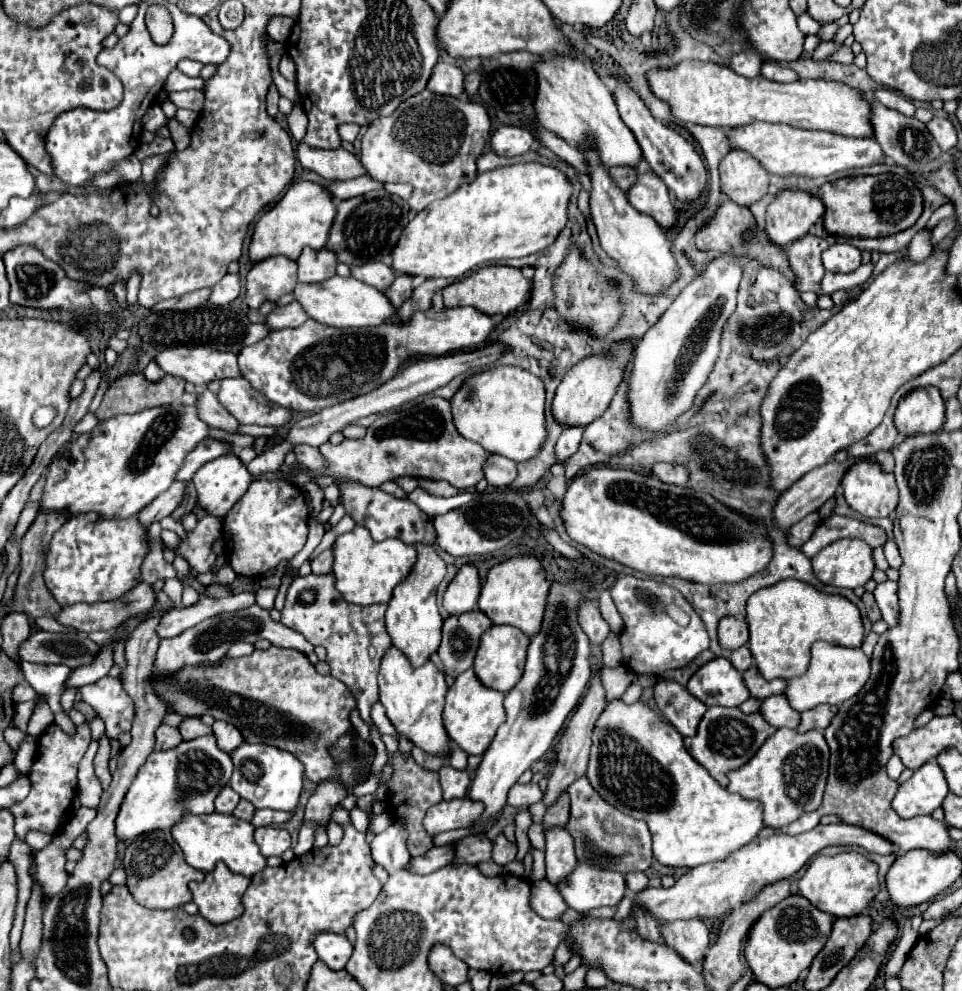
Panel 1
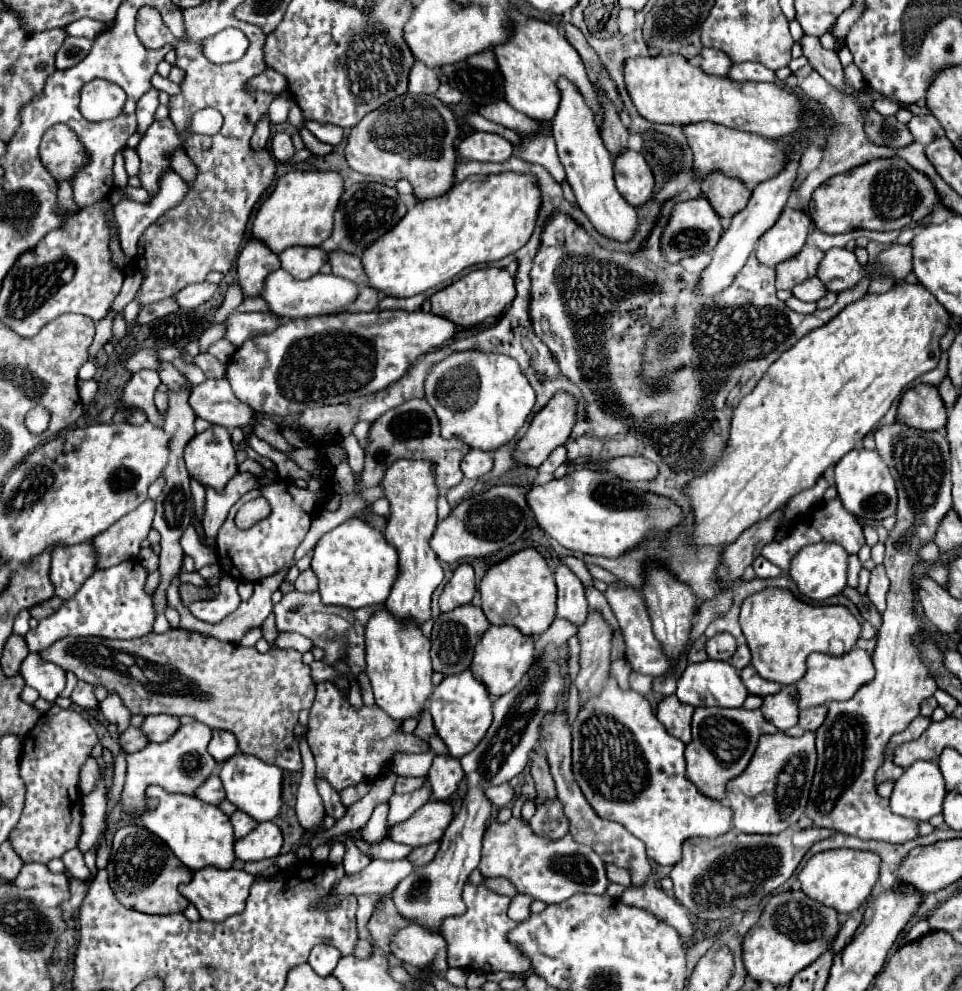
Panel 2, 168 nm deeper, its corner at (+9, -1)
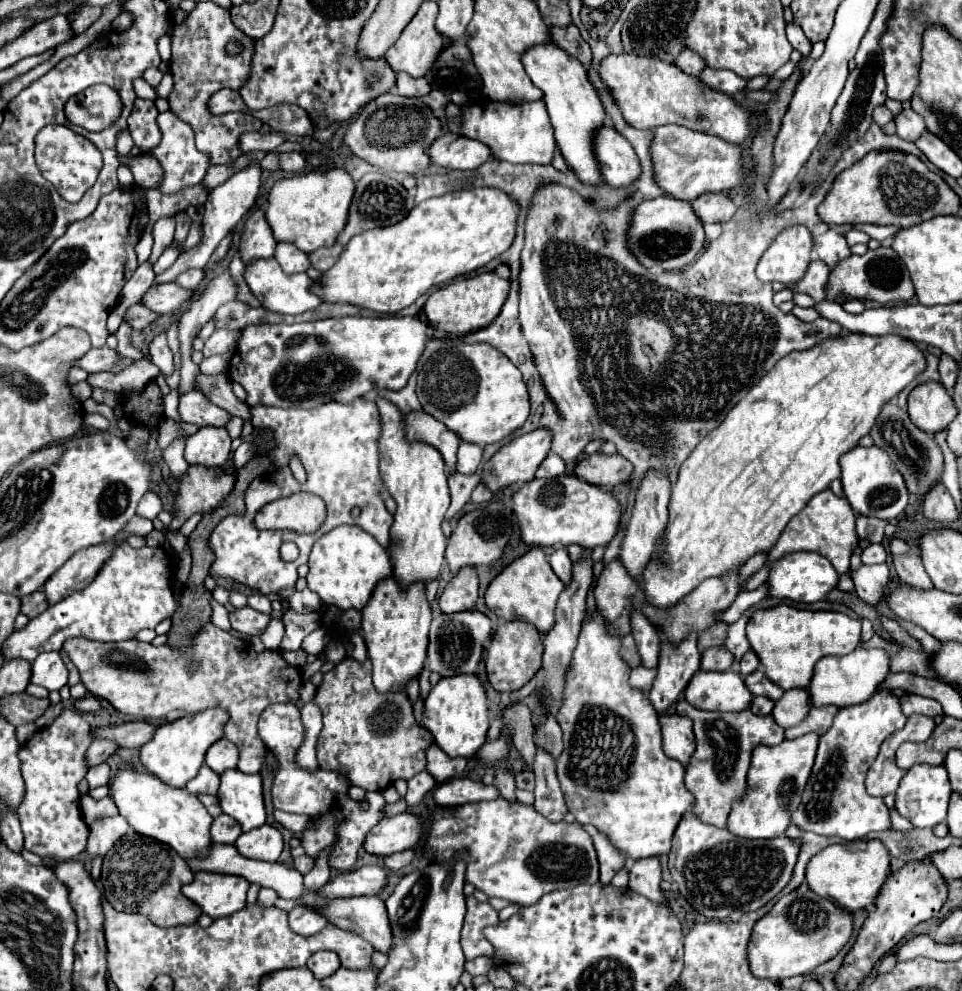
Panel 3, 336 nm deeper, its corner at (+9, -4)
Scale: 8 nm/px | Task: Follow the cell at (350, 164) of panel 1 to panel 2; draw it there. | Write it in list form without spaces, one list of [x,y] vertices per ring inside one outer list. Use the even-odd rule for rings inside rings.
[[[277,132],[271,140],[271,154],[275,160],[287,160],[295,154],[295,148],[293,148],[293,142],[291,142],[291,136],[285,134],[285,132]]]

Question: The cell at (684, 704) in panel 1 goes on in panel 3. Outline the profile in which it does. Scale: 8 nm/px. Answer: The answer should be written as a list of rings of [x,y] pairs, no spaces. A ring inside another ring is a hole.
[[[663,713],[659,721],[663,729],[663,751],[681,763],[687,763],[695,751],[693,721],[679,713]]]

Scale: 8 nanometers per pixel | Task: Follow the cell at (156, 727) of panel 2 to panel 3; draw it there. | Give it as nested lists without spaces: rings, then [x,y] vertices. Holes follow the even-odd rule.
[[[125,721],[121,725],[93,729],[93,735],[117,741],[119,745],[129,747],[129,749],[139,749],[153,739],[155,731],[157,731],[157,725],[149,721]]]

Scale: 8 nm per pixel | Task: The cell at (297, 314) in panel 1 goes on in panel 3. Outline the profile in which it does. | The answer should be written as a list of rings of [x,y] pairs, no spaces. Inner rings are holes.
[[[217,329],[207,341],[205,341],[205,349],[203,355],[211,357],[211,355],[225,355],[235,351],[235,343],[241,339],[241,331],[235,329]]]

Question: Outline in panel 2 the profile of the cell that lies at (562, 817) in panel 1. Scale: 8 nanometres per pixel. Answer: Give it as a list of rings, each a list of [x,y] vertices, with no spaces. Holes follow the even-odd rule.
[[[537,748],[533,750],[533,756],[531,758],[531,776],[535,780],[535,786],[537,786],[537,800],[535,804],[541,804],[545,802],[547,798],[555,798],[557,792],[555,792],[555,782],[553,782],[553,776],[549,772],[549,764],[547,764],[547,758],[543,754],[537,752]]]

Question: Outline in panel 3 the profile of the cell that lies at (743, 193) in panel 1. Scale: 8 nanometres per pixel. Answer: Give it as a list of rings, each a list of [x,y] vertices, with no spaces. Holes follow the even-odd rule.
[[[703,193],[693,201],[693,209],[703,223],[725,223],[735,215],[737,205],[727,193]]]

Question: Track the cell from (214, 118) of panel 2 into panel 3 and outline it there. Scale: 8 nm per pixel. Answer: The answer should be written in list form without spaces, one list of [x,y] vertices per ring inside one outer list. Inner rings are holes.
[[[171,111],[159,113],[157,125],[161,129],[161,143],[147,153],[151,157],[155,157],[163,169],[163,181],[159,183],[157,191],[165,193],[165,195],[177,195],[183,189],[197,185],[205,177],[209,161],[207,161],[207,157],[203,157],[203,153],[199,153],[195,149],[195,133],[193,133],[191,125],[179,121]]]

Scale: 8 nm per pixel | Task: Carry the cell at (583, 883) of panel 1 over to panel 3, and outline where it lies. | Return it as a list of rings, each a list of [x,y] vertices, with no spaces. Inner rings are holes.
[[[499,797],[499,801],[481,801],[481,803],[467,803],[467,805],[461,805],[457,807],[455,813],[451,813],[449,809],[437,809],[433,813],[435,821],[431,823],[431,833],[429,833],[429,839],[427,839],[427,855],[433,859],[433,861],[451,861],[459,849],[467,849],[467,881],[473,883],[477,889],[485,891],[489,897],[501,897],[501,899],[507,899],[507,901],[513,901],[517,905],[535,905],[543,895],[551,893],[551,891],[557,891],[557,889],[571,889],[575,885],[581,885],[581,883],[587,883],[587,885],[595,885],[599,883],[599,863],[597,863],[597,853],[595,853],[595,847],[593,847],[593,841],[589,837],[589,833],[583,831],[583,827],[579,823],[551,823],[547,821],[543,815],[535,813],[533,807],[525,807],[521,803],[515,803],[515,805],[509,805],[503,797]]]

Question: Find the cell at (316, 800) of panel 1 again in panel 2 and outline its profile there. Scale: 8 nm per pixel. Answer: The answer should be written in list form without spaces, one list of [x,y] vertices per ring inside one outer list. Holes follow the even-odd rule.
[[[333,682],[317,684],[315,702],[309,712],[307,742],[315,756],[317,776],[327,778],[327,782],[337,792],[359,782],[379,780],[385,774],[387,764],[393,762],[393,756],[399,752],[423,754],[429,750],[429,744],[425,740],[417,738],[415,734],[403,732],[401,722],[395,722],[395,718],[387,718],[387,714],[383,714],[379,706],[351,706],[347,694]]]

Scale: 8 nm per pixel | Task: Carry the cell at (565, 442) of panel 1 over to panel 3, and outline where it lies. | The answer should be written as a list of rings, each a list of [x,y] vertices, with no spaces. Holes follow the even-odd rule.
[[[549,453],[547,459],[537,469],[537,477],[559,477],[563,473],[565,473],[565,461],[555,453]]]

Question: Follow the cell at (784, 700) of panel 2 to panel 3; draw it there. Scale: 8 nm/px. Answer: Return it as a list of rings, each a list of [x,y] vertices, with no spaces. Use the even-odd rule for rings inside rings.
[[[789,689],[783,693],[779,701],[775,701],[773,717],[781,727],[793,727],[803,721],[803,717],[809,713],[809,693],[807,689]]]

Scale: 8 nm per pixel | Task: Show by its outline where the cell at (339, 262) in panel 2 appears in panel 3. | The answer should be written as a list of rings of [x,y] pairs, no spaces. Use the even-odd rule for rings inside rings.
[[[333,245],[333,247],[317,249],[317,251],[309,253],[309,259],[311,259],[311,265],[315,269],[319,269],[319,271],[325,273],[327,269],[331,269],[339,261],[341,253],[343,253],[343,245]]]

